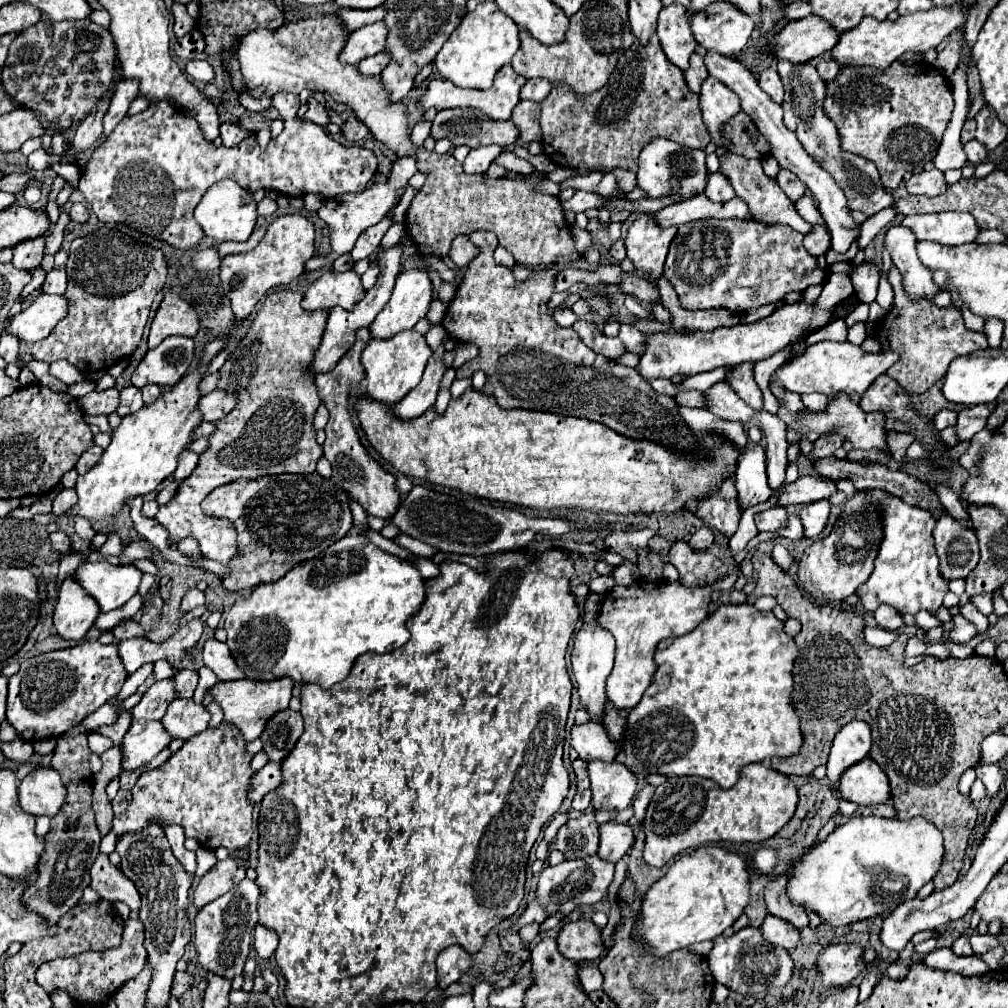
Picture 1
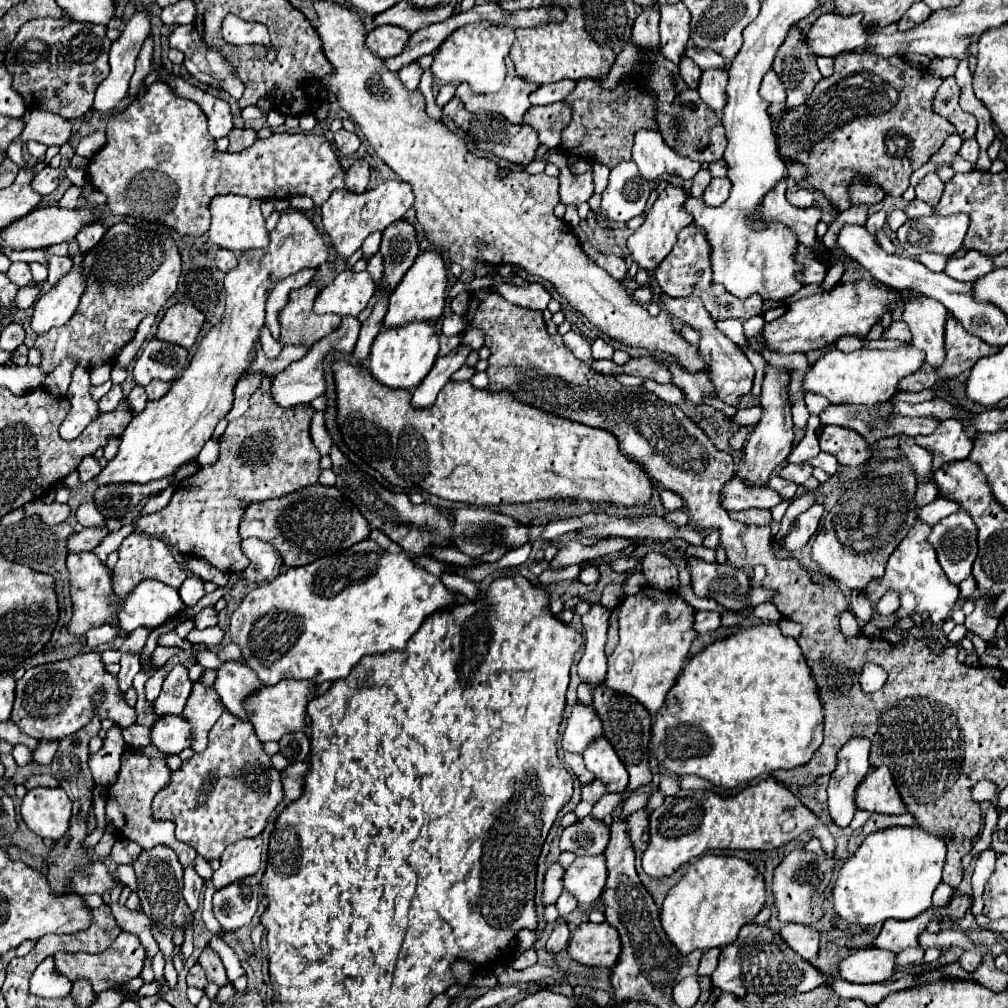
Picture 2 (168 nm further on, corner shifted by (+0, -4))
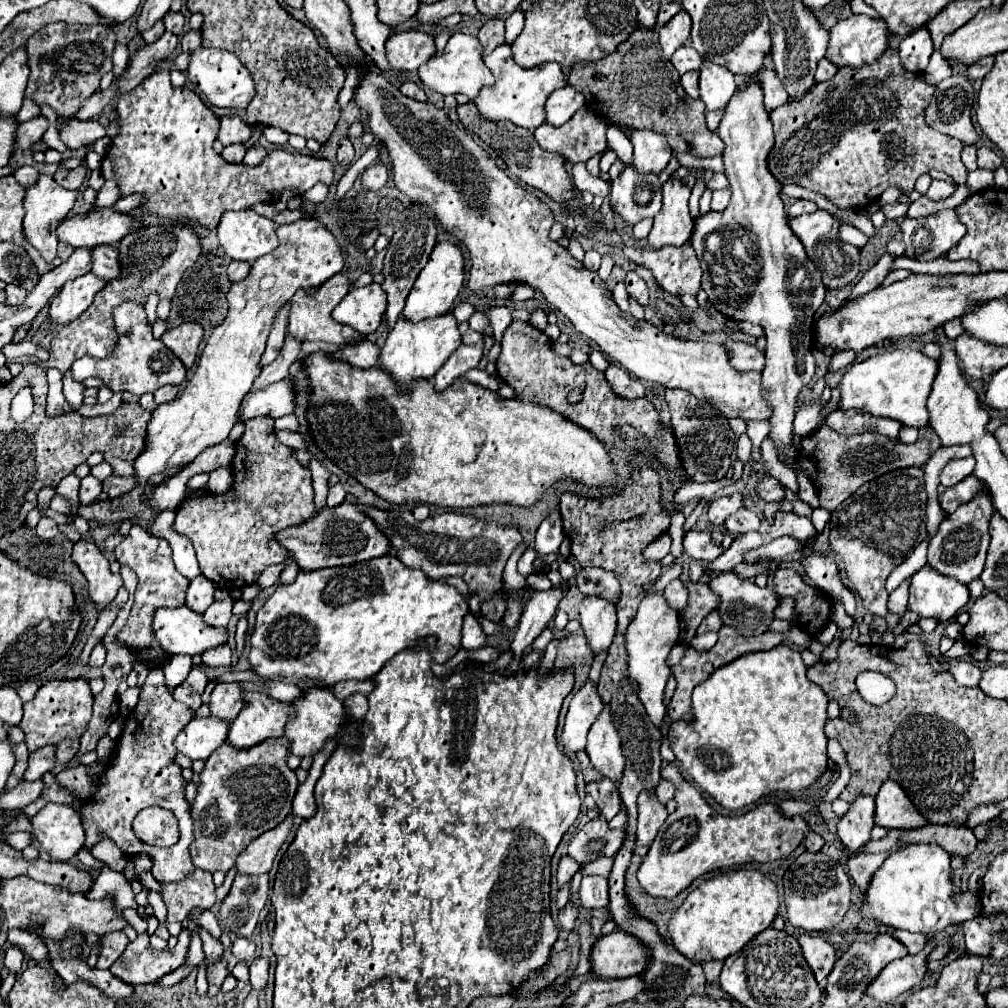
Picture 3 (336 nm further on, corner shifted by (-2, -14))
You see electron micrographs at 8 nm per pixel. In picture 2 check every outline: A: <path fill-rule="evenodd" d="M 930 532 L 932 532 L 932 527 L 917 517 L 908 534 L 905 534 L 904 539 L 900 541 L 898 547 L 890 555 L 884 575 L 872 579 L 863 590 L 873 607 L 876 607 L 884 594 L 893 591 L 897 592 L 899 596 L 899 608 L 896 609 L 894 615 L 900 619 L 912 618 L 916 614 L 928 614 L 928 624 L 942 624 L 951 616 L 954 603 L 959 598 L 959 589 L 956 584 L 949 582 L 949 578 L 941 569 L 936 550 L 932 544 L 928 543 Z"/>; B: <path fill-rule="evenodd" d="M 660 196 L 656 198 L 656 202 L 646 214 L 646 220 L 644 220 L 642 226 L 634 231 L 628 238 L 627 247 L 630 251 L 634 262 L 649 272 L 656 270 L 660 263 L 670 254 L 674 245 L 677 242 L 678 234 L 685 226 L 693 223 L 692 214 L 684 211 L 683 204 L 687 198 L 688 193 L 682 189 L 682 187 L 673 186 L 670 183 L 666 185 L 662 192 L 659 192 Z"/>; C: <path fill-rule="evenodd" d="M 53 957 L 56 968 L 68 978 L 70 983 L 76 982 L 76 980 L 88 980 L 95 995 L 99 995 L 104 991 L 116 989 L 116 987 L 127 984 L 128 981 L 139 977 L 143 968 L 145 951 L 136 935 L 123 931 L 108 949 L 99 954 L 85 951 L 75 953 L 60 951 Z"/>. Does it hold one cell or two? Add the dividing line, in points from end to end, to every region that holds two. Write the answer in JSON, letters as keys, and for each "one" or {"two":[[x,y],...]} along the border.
{"A":"one","B":"one","C":"one"}

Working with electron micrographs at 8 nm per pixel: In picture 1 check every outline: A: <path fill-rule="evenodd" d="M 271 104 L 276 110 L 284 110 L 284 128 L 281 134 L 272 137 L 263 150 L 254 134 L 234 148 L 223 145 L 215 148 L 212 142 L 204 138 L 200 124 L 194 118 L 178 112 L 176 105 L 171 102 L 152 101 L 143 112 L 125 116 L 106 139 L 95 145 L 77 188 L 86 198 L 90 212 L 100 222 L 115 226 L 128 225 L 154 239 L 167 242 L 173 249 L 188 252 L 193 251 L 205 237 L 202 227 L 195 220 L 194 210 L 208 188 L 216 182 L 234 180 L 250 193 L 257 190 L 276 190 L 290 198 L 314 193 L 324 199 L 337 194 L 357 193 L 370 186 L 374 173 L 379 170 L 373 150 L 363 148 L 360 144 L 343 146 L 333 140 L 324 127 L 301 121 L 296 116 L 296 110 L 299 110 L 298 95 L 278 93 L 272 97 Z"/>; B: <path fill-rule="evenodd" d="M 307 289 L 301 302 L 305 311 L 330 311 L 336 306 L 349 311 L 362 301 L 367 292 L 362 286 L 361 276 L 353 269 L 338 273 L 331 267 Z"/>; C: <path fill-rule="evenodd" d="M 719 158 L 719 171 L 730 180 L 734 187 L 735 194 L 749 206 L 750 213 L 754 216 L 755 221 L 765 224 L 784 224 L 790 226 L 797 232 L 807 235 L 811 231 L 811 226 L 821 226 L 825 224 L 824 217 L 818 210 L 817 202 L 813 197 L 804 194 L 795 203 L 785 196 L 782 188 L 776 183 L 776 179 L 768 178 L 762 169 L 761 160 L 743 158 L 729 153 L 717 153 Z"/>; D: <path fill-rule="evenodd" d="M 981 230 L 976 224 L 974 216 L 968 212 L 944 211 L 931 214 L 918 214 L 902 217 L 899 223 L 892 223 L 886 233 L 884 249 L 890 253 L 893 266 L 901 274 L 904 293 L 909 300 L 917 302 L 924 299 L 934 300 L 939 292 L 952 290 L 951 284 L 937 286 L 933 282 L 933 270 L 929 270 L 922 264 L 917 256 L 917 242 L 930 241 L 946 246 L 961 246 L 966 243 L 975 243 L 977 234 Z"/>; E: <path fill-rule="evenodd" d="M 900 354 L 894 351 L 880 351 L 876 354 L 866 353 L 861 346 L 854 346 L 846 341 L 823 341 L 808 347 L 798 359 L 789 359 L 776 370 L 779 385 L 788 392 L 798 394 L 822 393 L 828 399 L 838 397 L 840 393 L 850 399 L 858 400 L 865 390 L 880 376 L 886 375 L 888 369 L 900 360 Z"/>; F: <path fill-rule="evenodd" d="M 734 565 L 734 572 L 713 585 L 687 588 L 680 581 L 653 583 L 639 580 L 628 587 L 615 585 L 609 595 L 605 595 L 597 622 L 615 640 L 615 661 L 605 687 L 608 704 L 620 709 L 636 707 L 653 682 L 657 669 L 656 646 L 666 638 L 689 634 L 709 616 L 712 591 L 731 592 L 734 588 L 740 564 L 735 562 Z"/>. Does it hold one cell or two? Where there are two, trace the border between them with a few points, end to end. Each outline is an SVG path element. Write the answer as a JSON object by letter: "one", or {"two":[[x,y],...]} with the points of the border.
{"A":"one","B":"one","C":{"two":[[794,203],[793,207],[797,213],[811,225]]},"D":{"two":[[899,223],[914,234],[916,243]]},"E":"one","F":"one"}

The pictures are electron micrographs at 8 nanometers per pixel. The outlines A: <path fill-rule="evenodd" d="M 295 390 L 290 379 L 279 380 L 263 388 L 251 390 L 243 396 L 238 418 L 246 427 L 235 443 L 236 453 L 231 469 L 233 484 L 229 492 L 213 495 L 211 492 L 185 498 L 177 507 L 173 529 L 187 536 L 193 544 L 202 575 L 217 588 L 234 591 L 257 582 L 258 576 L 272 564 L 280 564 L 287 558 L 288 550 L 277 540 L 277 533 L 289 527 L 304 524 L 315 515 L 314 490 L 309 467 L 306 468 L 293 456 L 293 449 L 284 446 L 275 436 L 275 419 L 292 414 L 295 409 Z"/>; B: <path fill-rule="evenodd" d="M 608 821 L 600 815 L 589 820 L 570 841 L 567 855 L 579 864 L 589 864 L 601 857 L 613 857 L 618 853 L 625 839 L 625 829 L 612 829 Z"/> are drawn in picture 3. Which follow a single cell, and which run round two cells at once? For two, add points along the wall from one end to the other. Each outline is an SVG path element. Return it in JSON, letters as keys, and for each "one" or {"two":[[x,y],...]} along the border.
{"A":{"two":[[274,419],[267,415],[257,415],[245,423]]},"B":"one"}

